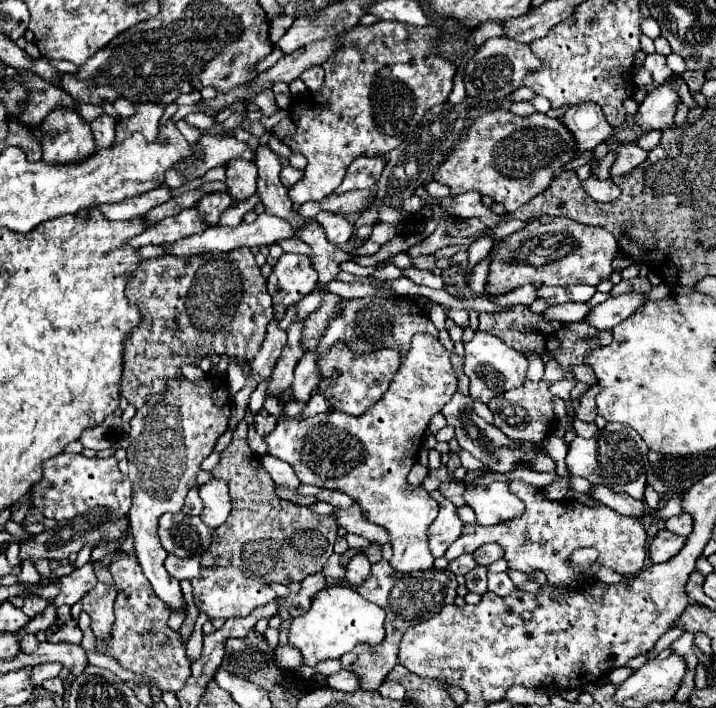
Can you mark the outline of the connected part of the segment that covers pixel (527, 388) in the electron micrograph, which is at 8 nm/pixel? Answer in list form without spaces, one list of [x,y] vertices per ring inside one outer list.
[[[524,381],[520,387],[506,391],[498,397],[494,397],[488,403],[490,411],[494,413],[494,421],[498,429],[504,429],[506,435],[516,435],[516,439],[540,443],[544,437],[552,435],[556,429],[552,429],[554,423],[554,395],[550,393],[548,381]]]

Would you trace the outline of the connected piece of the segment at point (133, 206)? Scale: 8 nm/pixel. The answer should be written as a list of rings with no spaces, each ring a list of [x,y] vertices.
[[[162,185],[162,187],[152,189],[144,195],[128,197],[118,203],[102,203],[102,205],[96,205],[94,209],[98,209],[110,221],[124,221],[124,219],[134,219],[138,215],[148,213],[152,207],[166,203],[170,197],[172,197],[170,189],[166,185]]]

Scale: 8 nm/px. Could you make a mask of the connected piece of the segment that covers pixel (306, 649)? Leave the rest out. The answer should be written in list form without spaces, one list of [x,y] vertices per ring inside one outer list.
[[[334,587],[322,591],[304,615],[292,619],[288,629],[288,639],[290,645],[302,653],[304,665],[314,667],[324,659],[340,659],[344,653],[352,651],[358,643],[370,643],[372,647],[382,643],[384,617],[386,611],[382,607],[366,601],[354,589]]]

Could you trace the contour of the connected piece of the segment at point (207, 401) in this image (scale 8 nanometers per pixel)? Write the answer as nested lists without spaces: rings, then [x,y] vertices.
[[[208,375],[194,383],[178,377],[166,383],[164,393],[148,397],[144,407],[138,409],[130,421],[130,447],[126,449],[128,477],[132,481],[132,509],[128,513],[130,533],[134,537],[134,551],[144,575],[170,611],[186,613],[188,605],[182,597],[180,583],[164,569],[164,557],[168,553],[160,545],[156,533],[158,519],[166,511],[182,509],[186,493],[194,487],[200,463],[212,453],[216,439],[228,429],[230,407],[232,397],[226,377]]]

